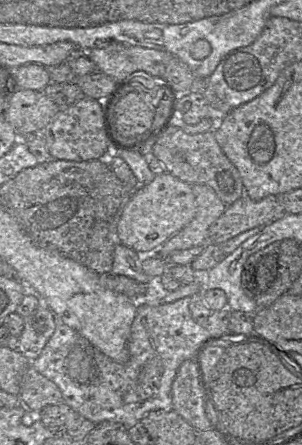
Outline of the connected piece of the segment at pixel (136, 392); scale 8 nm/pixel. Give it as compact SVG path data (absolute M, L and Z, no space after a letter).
M184 297L171 303L137 306L128 339L129 360L124 364L111 360L67 326L59 316L54 315L55 331L41 354L30 361L30 365L55 383L62 393L63 402L86 419L95 424L118 422L130 428L151 411L173 410L171 387L177 370L185 360L196 359L200 345L209 336L205 326L193 320L189 309L190 301L191 297Z

